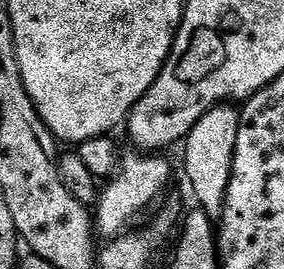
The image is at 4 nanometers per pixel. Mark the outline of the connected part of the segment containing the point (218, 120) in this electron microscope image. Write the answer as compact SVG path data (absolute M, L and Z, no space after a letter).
M235 104L215 105L194 123L183 142L184 173L192 184L192 193L196 196L195 204L214 219L219 218L226 203L226 191L230 187L230 175L234 167L234 155L240 130L240 109Z

